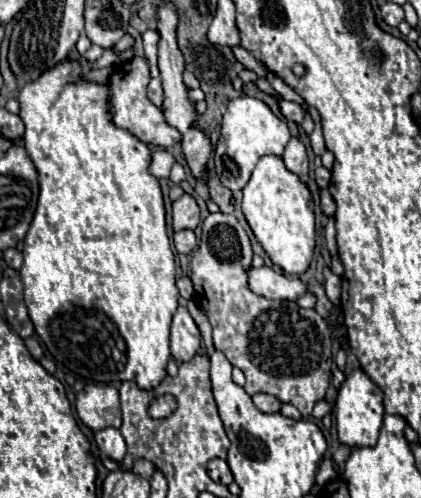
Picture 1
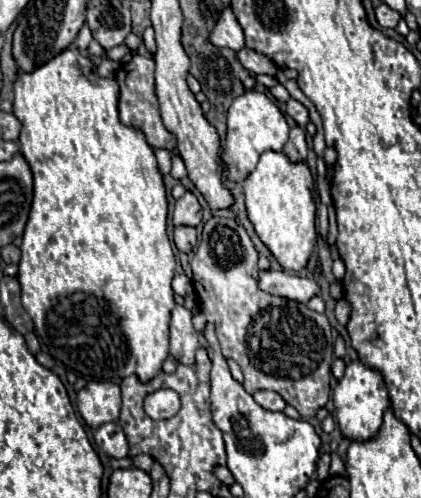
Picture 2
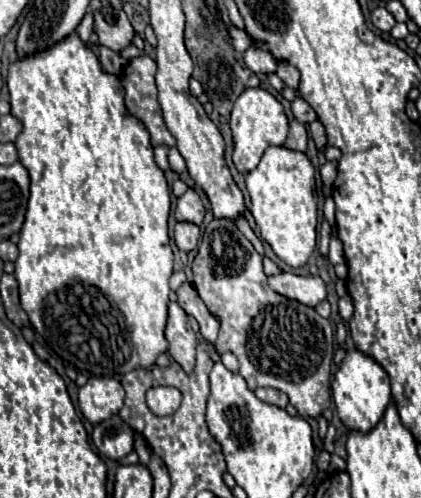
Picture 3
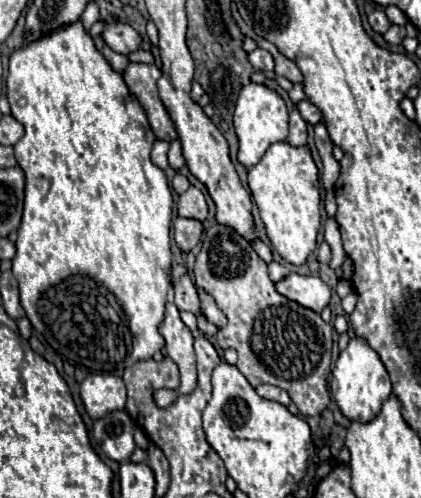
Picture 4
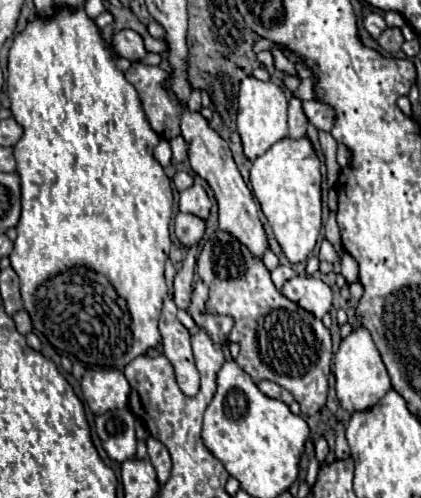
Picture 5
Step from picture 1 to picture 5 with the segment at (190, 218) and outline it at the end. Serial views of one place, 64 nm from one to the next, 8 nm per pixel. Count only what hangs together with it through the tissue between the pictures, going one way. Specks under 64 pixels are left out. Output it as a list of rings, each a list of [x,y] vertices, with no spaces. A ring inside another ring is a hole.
[[[194,184],[188,190],[180,192],[180,210],[182,212],[190,212],[200,218],[208,218],[210,206],[212,206],[212,202],[200,184]]]

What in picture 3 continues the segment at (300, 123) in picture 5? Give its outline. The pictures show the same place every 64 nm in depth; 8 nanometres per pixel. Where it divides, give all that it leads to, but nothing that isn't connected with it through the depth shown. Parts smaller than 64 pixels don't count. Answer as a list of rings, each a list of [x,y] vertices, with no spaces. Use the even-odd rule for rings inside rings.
[[[294,118],[294,120],[290,122],[290,134],[288,134],[288,140],[286,140],[284,146],[290,148],[290,150],[300,150],[300,152],[304,152],[304,150],[306,150],[306,140],[308,140],[308,136],[306,136],[306,126]]]

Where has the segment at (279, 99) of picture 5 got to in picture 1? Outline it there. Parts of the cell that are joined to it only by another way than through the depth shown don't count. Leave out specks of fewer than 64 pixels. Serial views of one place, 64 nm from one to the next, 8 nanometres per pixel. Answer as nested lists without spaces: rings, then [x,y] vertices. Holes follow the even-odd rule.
[[[238,96],[226,108],[222,120],[222,140],[214,150],[214,166],[220,174],[220,180],[230,190],[240,190],[250,180],[250,174],[256,162],[266,154],[282,156],[284,146],[290,140],[290,130],[282,118],[278,118],[260,98],[252,96]],[[224,166],[224,168],[222,168]]]

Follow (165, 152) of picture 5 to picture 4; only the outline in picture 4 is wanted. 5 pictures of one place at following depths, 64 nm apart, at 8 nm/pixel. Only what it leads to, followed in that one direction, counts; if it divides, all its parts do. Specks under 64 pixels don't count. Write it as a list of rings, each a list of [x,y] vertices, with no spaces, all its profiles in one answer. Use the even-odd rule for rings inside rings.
[[[158,140],[152,148],[152,162],[156,166],[160,166],[162,170],[168,166],[168,148],[170,148],[170,144],[164,140]]]

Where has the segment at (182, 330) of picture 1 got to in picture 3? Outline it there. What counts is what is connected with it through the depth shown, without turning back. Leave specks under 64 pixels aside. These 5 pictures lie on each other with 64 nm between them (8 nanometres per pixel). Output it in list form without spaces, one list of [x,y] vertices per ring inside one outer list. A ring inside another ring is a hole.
[[[170,302],[168,306],[168,322],[166,322],[166,340],[168,340],[168,354],[174,362],[182,366],[186,374],[192,374],[196,366],[196,334],[192,332],[190,324],[186,322],[186,312],[176,304]]]

